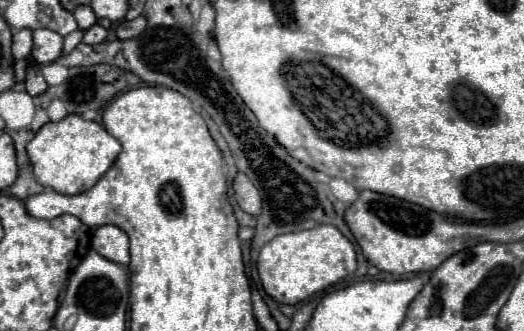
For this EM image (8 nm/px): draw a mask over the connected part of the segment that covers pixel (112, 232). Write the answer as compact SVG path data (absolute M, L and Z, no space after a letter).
M106 224L94 230L92 234L92 248L100 254L106 256L108 260L114 260L116 264L128 264L128 236L124 230L118 226Z

